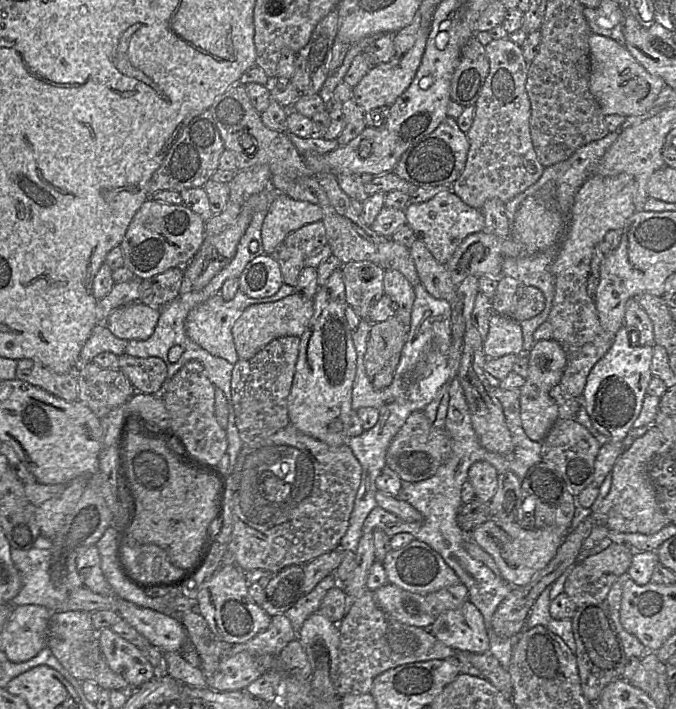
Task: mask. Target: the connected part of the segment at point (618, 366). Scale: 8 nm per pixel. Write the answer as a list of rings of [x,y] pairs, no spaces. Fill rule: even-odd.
[[[625,327],[615,333],[613,343],[604,356],[592,367],[581,397],[593,428],[607,441],[621,442],[632,429],[638,417],[647,387],[652,378],[650,371],[653,347],[637,345]]]

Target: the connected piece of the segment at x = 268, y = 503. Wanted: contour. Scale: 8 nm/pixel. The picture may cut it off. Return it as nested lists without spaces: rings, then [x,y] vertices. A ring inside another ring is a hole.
[[[291,424],[269,437],[243,444],[233,468],[236,493],[234,493],[233,528],[227,547],[234,563],[243,571],[264,569],[276,573],[290,565],[304,565],[318,556],[336,549],[348,527],[348,520],[360,485],[361,473],[361,465],[347,443],[336,447],[329,446],[303,434]]]

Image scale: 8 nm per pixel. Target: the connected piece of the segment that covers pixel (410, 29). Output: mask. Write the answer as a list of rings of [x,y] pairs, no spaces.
[[[420,4],[417,12],[414,15],[413,21],[400,31],[393,34],[393,42],[395,47],[395,54],[390,61],[385,63],[378,63],[374,65],[369,72],[361,79],[361,81],[353,87],[352,98],[359,105],[364,112],[368,112],[377,107],[390,107],[394,105],[396,100],[407,90],[413,81],[417,69],[421,63],[423,53],[425,51],[427,39],[430,33],[433,14],[439,4],[435,8],[425,8],[425,4]]]

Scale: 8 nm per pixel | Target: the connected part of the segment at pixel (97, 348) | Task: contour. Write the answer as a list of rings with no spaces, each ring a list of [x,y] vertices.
[[[97,325],[81,350],[80,363],[92,362],[102,352],[121,356],[125,353],[127,343],[127,340],[114,336],[105,325]]]

